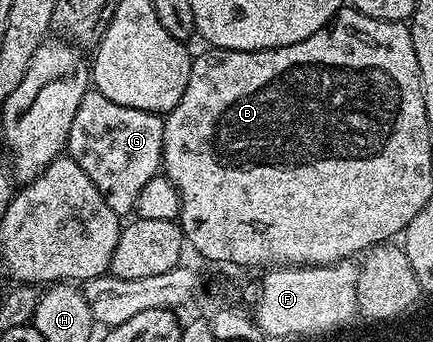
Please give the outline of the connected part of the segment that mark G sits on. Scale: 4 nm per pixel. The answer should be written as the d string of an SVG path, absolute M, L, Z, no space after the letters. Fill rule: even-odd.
M89 91L73 115L66 152L89 175L113 212L126 215L134 210L141 187L160 172L163 163L163 122L157 113L121 107L98 91Z

